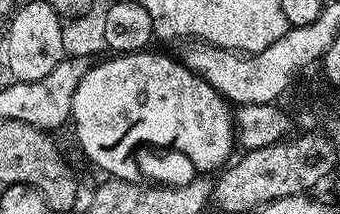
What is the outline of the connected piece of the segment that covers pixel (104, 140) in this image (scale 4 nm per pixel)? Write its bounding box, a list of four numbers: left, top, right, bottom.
[71,51,235,180]

